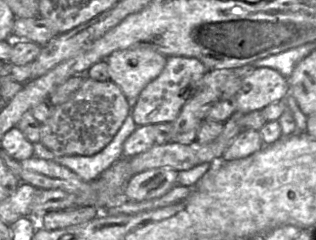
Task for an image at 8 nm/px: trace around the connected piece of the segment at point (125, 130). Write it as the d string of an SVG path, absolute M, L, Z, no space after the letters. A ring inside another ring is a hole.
M130 113L111 142L92 156L56 156L41 142L33 144L34 156L53 160L60 165L66 166L84 181L94 181L104 170L122 157L123 144L137 127Z

